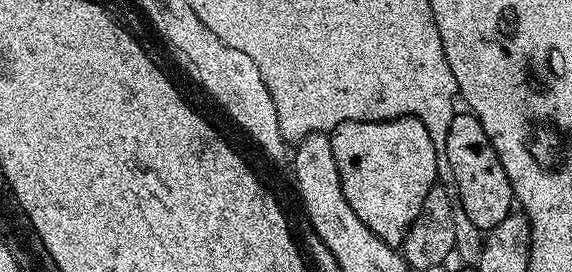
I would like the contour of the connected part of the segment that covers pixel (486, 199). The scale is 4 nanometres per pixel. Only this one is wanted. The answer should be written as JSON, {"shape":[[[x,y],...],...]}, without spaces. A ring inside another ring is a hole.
{"shape":[[[467,110],[457,111],[450,122],[450,130],[446,134],[446,150],[443,159],[448,159],[448,168],[452,171],[452,180],[456,183],[454,196],[458,207],[466,210],[466,215],[481,232],[491,232],[498,222],[502,222],[513,211],[514,197],[512,187],[506,178],[506,170],[502,170],[502,162],[498,162],[498,154],[494,146],[490,146],[490,138],[486,138],[486,130],[482,130],[482,122]]]}

